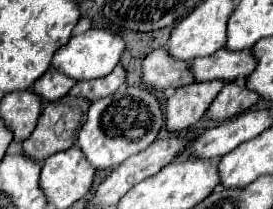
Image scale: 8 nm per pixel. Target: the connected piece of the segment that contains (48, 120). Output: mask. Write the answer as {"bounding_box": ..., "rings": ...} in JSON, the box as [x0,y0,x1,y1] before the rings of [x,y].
{"bounding_box":[23,95,91,161],"rings":[[[67,95],[57,99],[57,101],[49,101],[43,107],[43,113],[39,117],[35,131],[23,143],[25,155],[29,155],[35,161],[45,161],[51,155],[73,147],[73,143],[77,141],[77,133],[79,133],[81,125],[85,123],[85,113],[87,113],[89,105],[91,105],[91,101],[85,101],[85,97],[67,97]]]}

